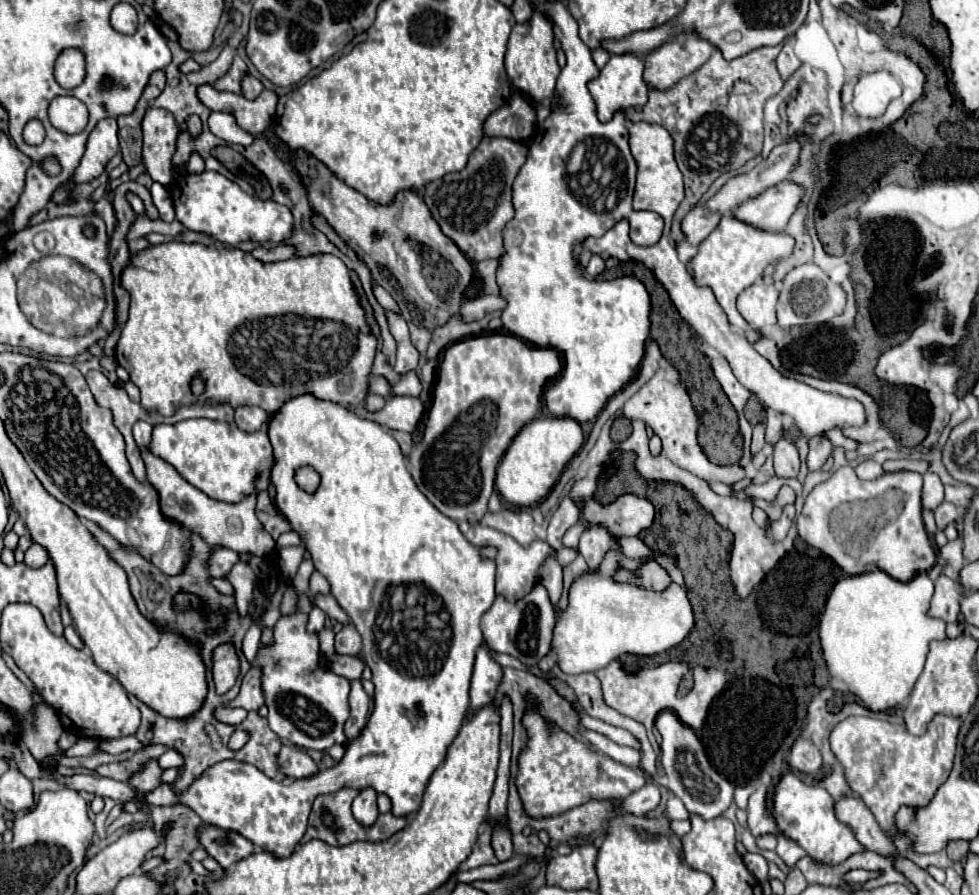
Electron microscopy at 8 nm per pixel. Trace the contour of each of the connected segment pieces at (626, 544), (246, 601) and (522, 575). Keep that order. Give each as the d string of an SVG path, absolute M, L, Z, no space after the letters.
M628 537L628 539L620 539L620 543L622 543L622 551L624 551L624 555L628 557L628 559L634 559L634 561L638 561L638 559L644 559L644 557L654 557L654 555L660 555L658 551L652 551L650 547L646 547L638 537Z
M242 561L236 563L228 573L228 581L236 591L234 597L236 597L236 609L240 617L248 617L250 613L250 603L254 597L254 579L256 579L256 573L250 569L248 563L242 563Z
M474 525L474 539L472 539L472 543L476 547L494 545L498 549L498 555L496 555L496 565L498 565L498 571L496 571L496 593L504 595L510 601L520 599L522 595L526 595L538 583L538 569L540 569L542 561L548 555L554 553L554 549L546 541L534 541L530 547L522 547L512 537L496 531L496 529L484 527L484 525Z

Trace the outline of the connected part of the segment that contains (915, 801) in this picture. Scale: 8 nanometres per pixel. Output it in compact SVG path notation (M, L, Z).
M936 715L924 735L912 735L904 725L892 725L872 717L848 717L832 731L830 745L854 793L864 799L880 827L898 833L894 827L898 807L928 805L936 789L948 779L960 725L960 717Z

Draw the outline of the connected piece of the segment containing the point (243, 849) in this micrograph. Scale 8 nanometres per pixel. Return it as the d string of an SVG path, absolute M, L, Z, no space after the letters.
M212 825L202 829L200 841L208 851L208 855L212 855L224 869L234 867L238 861L254 853L254 845L248 839L244 839L240 833L224 831Z

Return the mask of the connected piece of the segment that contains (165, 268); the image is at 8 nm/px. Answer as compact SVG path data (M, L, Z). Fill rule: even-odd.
M162 243L152 245L144 249L140 255L132 255L130 265L122 273L122 285L130 291L130 313L128 321L122 327L120 341L116 345L116 361L130 373L130 381L140 389L142 395L142 407L146 411L156 411L160 415L172 415L180 405L192 405L192 403L228 403L230 407L238 409L244 405L258 405L266 413L274 413L280 409L280 405L296 395L302 393L314 393L318 399L334 401L340 405L364 405L364 399L368 395L368 377L372 371L374 355L376 355L376 337L372 335L372 329L366 321L366 311L360 305L360 297L352 285L348 267L330 253L318 253L308 257L296 257L290 261L276 261L276 263L262 263L254 259L248 251L242 249L216 249L216 247L204 247L200 243ZM200 377L206 385L202 395L194 395L190 385L192 379Z

